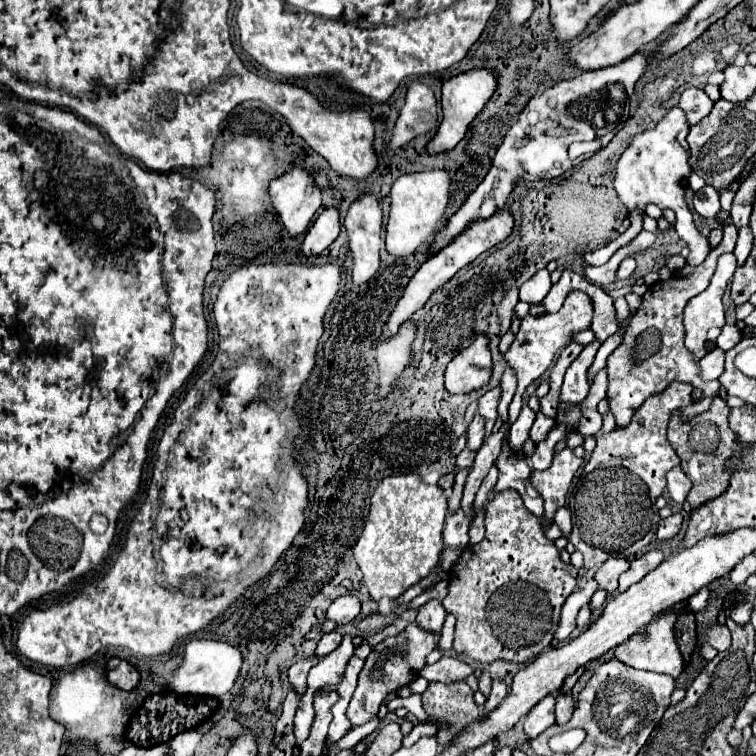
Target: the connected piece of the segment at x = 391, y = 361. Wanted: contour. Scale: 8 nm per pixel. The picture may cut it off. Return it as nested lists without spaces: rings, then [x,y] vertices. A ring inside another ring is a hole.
[[[415,321],[403,323],[403,329],[377,347],[377,367],[379,367],[379,391],[377,399],[383,399],[401,371],[407,367],[411,357],[411,343],[415,339]]]

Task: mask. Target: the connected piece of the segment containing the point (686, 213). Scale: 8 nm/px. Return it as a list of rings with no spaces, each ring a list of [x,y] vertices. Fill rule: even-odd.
[[[673,107],[657,125],[655,129],[647,129],[641,135],[637,135],[627,151],[621,155],[615,167],[615,191],[619,199],[631,209],[645,209],[647,203],[655,203],[661,209],[673,209],[677,215],[677,233],[679,237],[687,243],[689,247],[689,257],[687,265],[701,265],[705,257],[709,255],[709,243],[707,237],[703,237],[691,219],[691,211],[685,203],[683,195],[683,185],[681,179],[685,179],[691,171],[687,159],[689,159],[689,147],[687,147],[687,137],[689,125],[683,117],[683,111],[679,107]]]

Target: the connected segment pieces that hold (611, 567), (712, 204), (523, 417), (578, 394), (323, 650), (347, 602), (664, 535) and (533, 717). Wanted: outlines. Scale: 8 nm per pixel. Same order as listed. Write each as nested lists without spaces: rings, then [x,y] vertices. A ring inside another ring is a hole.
[[[611,557],[607,563],[599,565],[599,569],[595,571],[593,579],[597,581],[599,589],[605,589],[605,591],[607,591],[607,597],[611,597],[611,595],[615,593],[617,585],[619,585],[619,583],[617,583],[619,575],[621,575],[627,567],[629,567],[629,563],[627,563],[625,559],[615,559],[615,557]]]
[[[705,185],[701,191],[695,193],[693,199],[693,207],[701,217],[715,217],[721,211],[721,203],[719,203],[719,191],[711,189],[709,185]]]
[[[523,405],[519,419],[511,425],[511,431],[509,431],[509,447],[515,447],[515,451],[523,449],[523,441],[529,439],[529,429],[533,425],[533,419],[535,419],[535,413],[527,405]]]
[[[593,341],[589,343],[581,355],[573,361],[573,365],[567,369],[565,373],[565,381],[561,387],[561,401],[583,401],[589,393],[589,381],[587,381],[587,369],[593,365],[595,361],[595,353],[599,351],[601,341]]]
[[[331,631],[331,633],[325,633],[323,637],[321,637],[321,641],[317,643],[317,657],[325,657],[325,655],[329,655],[333,649],[337,649],[337,645],[339,645],[339,641],[341,641],[341,633],[339,631]]]
[[[343,595],[331,603],[331,607],[327,609],[327,619],[335,621],[337,625],[347,625],[347,623],[355,621],[355,617],[359,613],[361,613],[359,599],[353,595]]]
[[[675,513],[675,515],[667,517],[667,519],[661,519],[661,525],[657,529],[657,537],[663,539],[663,541],[665,539],[673,539],[679,533],[681,523],[683,523],[683,517],[679,513]]]
[[[545,697],[527,713],[527,719],[525,719],[527,739],[539,737],[545,729],[549,729],[555,723],[553,709],[555,709],[555,697]]]

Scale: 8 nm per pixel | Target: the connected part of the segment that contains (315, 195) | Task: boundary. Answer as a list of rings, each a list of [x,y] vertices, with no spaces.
[[[291,169],[269,185],[273,209],[291,237],[305,233],[315,211],[321,207],[321,191],[303,169]]]

